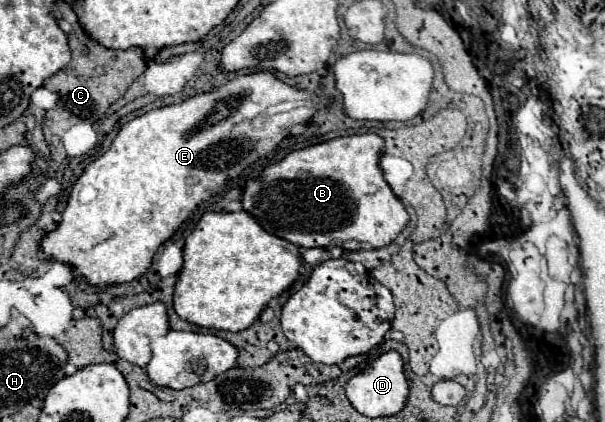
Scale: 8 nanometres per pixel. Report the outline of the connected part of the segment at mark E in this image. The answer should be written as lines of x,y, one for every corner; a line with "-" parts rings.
259,71
237,75
209,93
197,93
179,105
153,109
131,119
117,133
111,149
91,161
73,185
61,223
41,241
43,253
55,261
69,263
97,287
137,279
151,267
159,245
171,239
199,203
219,193
229,179
237,177
251,163
267,157
289,135
291,127
311,121
317,111
297,105
305,97
303,89
279,81
269,71

